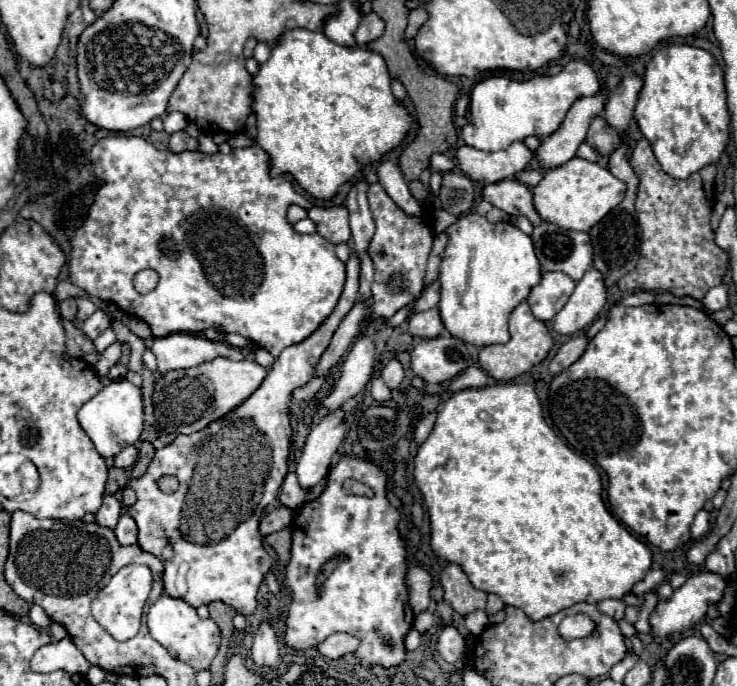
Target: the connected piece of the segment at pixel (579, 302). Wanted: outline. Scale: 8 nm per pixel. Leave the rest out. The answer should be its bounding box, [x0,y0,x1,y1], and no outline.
[552,269,606,335]

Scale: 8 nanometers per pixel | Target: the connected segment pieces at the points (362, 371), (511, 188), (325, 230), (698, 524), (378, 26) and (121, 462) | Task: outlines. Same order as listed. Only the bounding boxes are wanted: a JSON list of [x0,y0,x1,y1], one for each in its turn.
[[316,333,376,419],[484,179,542,225],[308,207,350,243],[690,509,710,539],[354,13,384,47],[114,445,138,469]]

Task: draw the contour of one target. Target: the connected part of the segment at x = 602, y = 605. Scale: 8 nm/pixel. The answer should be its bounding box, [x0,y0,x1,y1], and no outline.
[598,599,626,621]

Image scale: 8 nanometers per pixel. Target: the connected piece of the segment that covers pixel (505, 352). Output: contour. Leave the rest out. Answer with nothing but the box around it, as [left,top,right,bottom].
[478,301,554,383]

